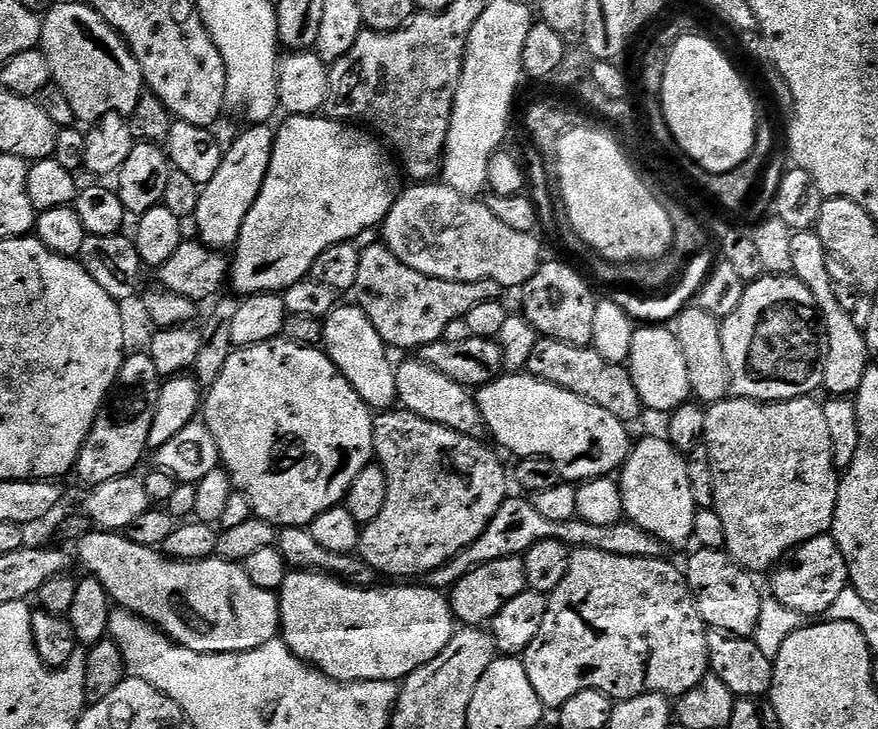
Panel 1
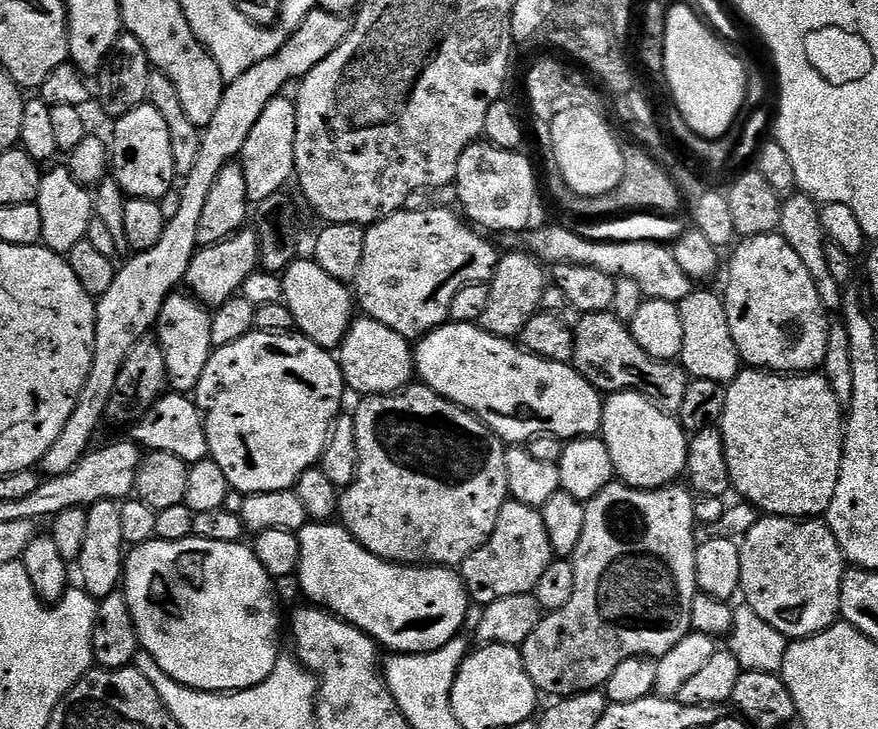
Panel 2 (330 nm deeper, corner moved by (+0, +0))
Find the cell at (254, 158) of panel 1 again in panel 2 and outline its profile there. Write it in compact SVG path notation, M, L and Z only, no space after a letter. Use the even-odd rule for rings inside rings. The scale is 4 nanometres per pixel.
M277 98L262 110L258 122L254 122L254 130L250 130L250 138L246 138L246 146L240 151L238 163L246 174L246 194L249 201L267 202L270 197L281 195L284 188L293 179L296 171L294 162L294 134L298 130L296 106L291 99Z

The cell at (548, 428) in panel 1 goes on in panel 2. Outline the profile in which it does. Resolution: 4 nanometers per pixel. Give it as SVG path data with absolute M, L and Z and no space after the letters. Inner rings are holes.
M449 322L419 337L414 348L415 375L428 388L442 394L442 398L454 402L467 412L473 412L495 436L509 445L516 446L527 442L533 436L541 436L543 432L558 436L565 442L596 436L604 422L604 400L596 387L586 378L582 378L582 374L571 363L560 364L557 360L543 360L517 344L503 336L490 334L479 323Z

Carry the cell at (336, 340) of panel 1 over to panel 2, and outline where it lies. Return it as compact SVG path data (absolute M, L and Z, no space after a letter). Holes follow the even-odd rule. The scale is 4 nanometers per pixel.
M297 258L293 260L285 272L282 273L284 282L284 299L283 303L288 305L290 314L294 314L294 322L300 335L310 338L318 346L329 350L339 349L340 343L346 338L348 328L352 325L354 319L354 292L351 287L343 280L335 280L330 278L330 274L326 274L326 270L322 270L322 266L318 266L315 259Z

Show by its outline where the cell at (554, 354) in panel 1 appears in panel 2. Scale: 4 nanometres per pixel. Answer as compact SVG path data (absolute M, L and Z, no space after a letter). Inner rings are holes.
M585 312L574 324L574 354L571 365L596 387L601 394L640 392L654 401L663 412L679 413L682 397L690 379L679 363L650 358L638 342L634 342L631 327L619 320L615 312Z

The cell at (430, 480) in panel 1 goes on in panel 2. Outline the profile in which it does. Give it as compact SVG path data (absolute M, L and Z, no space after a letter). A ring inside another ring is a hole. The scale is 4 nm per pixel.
M413 382L398 392L385 396L366 396L354 409L356 421L354 434L358 438L358 470L354 482L343 489L338 509L339 523L353 536L367 552L374 554L379 560L387 560L390 564L401 566L439 566L455 569L464 563L478 546L482 546L494 534L494 526L498 526L498 514L502 514L502 506L508 503L508 483L506 482L506 444L495 436L490 429L479 420L473 412L467 412L454 402L442 398L432 388L422 382Z

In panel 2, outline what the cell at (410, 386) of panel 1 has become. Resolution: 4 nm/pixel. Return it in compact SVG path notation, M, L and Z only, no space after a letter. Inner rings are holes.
M366 315L353 319L346 338L340 343L338 359L345 385L351 391L353 388L354 391L360 392L361 397L385 396L398 392L414 380L416 362L409 337L390 330L390 326L382 326L382 322L371 320Z

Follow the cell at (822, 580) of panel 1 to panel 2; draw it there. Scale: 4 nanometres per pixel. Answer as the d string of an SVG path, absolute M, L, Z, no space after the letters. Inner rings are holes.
M765 515L742 537L739 545L742 558L742 600L752 607L762 622L770 622L770 626L787 636L789 641L816 636L825 632L831 624L837 623L846 561L843 550L823 519Z

